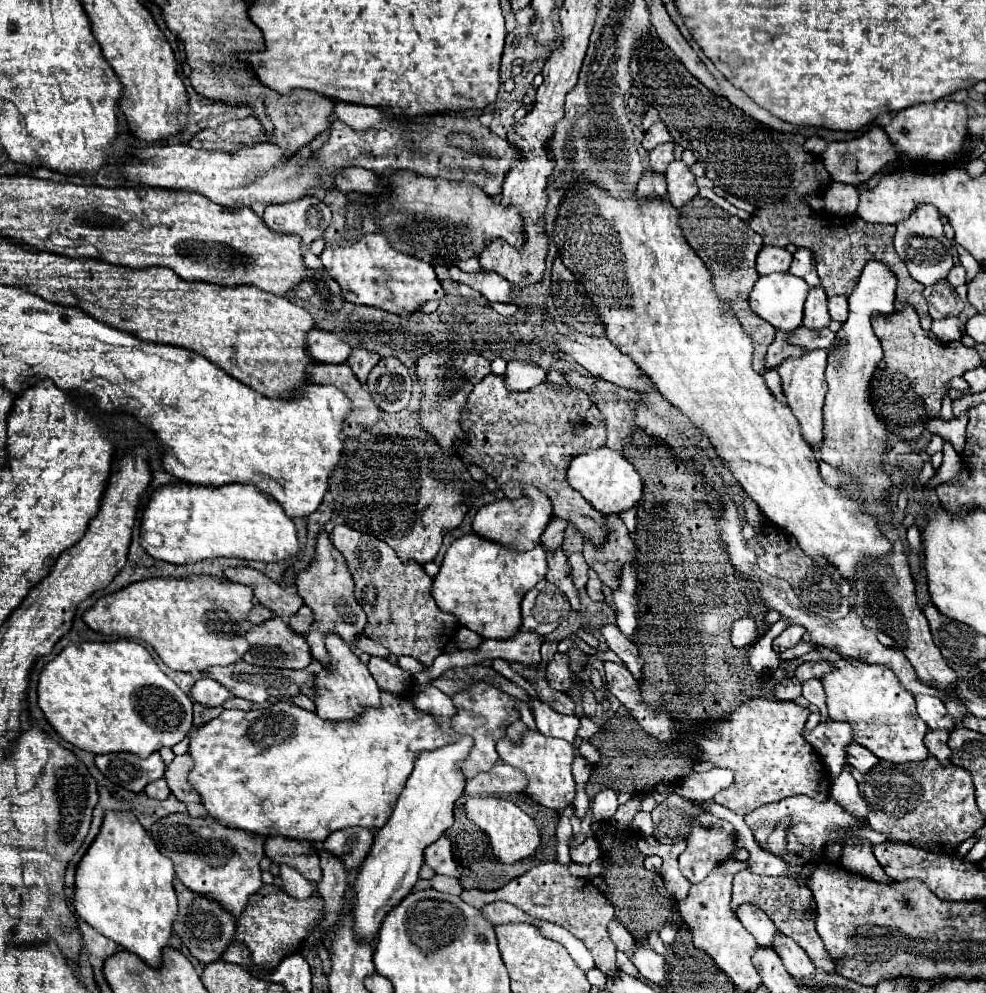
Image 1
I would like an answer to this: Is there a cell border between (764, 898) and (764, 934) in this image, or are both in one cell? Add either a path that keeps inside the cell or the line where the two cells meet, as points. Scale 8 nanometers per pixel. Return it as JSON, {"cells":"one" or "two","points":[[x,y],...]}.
{"cells":"two","points":[[736,916],[737,910],[743,904],[758,906],[773,920],[775,926],[782,932],[782,935]]}

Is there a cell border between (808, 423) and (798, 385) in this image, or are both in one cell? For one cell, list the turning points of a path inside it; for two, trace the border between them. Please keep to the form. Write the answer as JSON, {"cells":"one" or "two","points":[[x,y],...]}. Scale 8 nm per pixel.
{"cells":"one","points":[[805,404]]}

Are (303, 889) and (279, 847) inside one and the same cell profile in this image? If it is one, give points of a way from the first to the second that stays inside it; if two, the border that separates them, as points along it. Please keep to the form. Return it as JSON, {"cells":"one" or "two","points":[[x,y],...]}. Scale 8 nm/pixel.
{"cells":"two","points":[[280,865],[285,863],[286,865],[292,866],[295,870],[298,870],[298,873],[301,873],[305,878],[308,878],[312,883]]}

